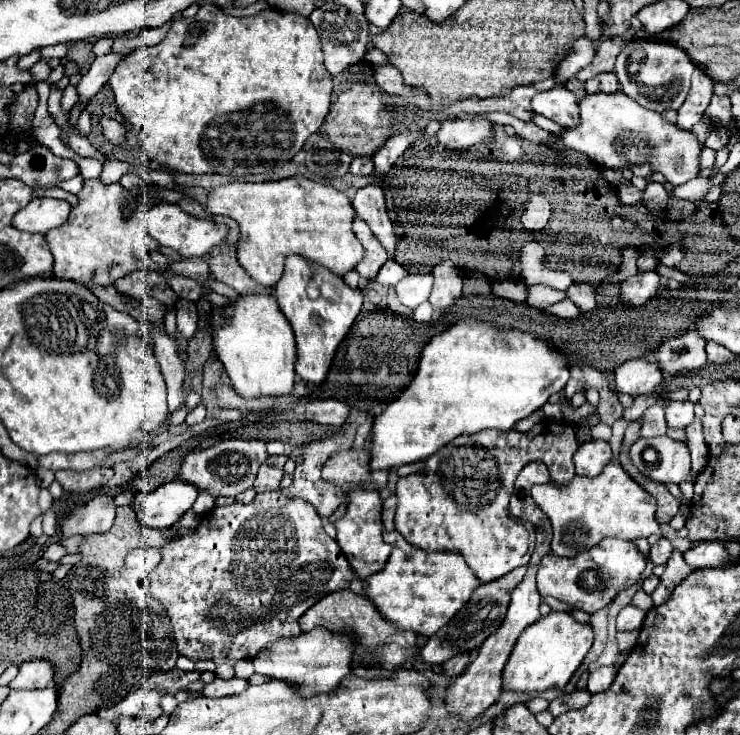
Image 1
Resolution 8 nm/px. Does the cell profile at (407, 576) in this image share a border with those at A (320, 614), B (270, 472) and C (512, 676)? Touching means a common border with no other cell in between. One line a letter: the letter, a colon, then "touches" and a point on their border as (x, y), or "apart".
A: touches (388, 619)
B: apart
C: apart

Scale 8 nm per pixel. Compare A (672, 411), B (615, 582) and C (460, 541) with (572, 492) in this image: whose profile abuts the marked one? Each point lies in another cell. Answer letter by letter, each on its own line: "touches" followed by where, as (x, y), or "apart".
A: apart
B: touches (604, 539)
C: touches (563, 482)

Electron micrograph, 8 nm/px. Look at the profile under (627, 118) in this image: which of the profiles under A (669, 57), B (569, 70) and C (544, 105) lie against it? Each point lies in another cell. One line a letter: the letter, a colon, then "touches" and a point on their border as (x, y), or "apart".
A: touches (638, 103)
B: apart
C: touches (578, 114)

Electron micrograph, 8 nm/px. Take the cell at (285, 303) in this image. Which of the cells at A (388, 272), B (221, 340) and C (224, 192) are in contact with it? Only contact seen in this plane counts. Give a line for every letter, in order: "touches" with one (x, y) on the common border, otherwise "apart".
A: apart
B: touches (291, 327)
C: touches (306, 260)

